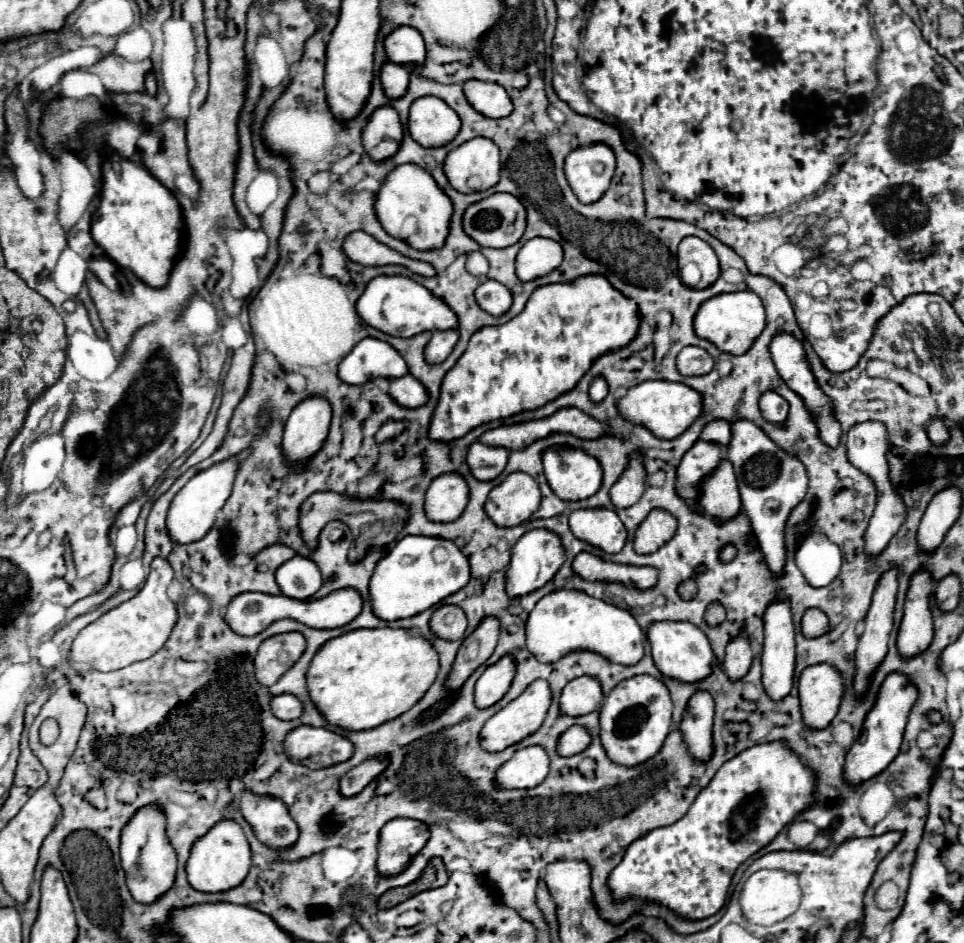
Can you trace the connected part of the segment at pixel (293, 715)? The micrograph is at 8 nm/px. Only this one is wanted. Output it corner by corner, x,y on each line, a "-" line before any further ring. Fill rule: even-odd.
276,695
270,701
270,709
278,719
298,719
302,715
302,703
294,695

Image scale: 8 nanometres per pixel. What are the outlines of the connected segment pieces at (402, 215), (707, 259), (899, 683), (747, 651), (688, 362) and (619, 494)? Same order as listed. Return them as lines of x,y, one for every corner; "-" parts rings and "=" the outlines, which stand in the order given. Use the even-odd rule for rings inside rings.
400,165
388,175
382,189
378,191
376,213
382,227
392,237
404,239
414,249
428,251
428,249
440,249
440,245
444,245
448,237
448,221
452,219
452,201
444,193
444,189
440,189
436,181
432,181
432,175
426,169
420,169
418,165
-
408,217
414,217
418,221
418,231
412,233
410,237
402,235
=
684,237
678,247
678,265
684,267
688,261
694,261
702,271
702,279
696,285
696,289
706,289
714,285
720,277
720,263
716,253
708,243
704,243
698,237
=
892,673
886,677
886,681
880,689
878,701
864,721
864,729
862,729
860,737
854,741
854,745
846,753
844,781
848,785
852,785
852,787
862,785
866,779
880,775
894,761
894,757
900,751
906,719
908,719
908,713
910,713
910,707
914,705
914,701
916,701
916,687
910,685
910,681
904,675
=
738,635
726,647
726,659
724,659
722,669
730,681
740,681
748,673
752,659
754,655
752,655
748,639
744,635
=
688,345
676,357
676,369
680,375
706,375
710,373
710,355
702,347
=
634,455
630,459
630,465
624,471
624,475
610,489
610,499
612,499
616,509
630,507
630,505
634,505
640,499
640,495
644,491
644,477
646,475
644,475
642,461
640,461
638,455

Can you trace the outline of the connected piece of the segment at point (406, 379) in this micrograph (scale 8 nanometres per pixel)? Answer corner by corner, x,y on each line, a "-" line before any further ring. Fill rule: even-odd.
412,375
392,379
388,393
392,395
392,399
396,399
396,403
400,403
402,407
408,407
408,409
420,407
420,405
424,405
424,401
428,401
428,391

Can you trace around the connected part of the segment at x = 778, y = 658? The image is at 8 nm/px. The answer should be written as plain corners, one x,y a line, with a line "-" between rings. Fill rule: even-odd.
786,601
772,603
766,609
764,617
764,653
762,653
762,685
772,701
782,701
794,685
794,657
796,657
796,647
794,647
794,625
792,625
792,613

